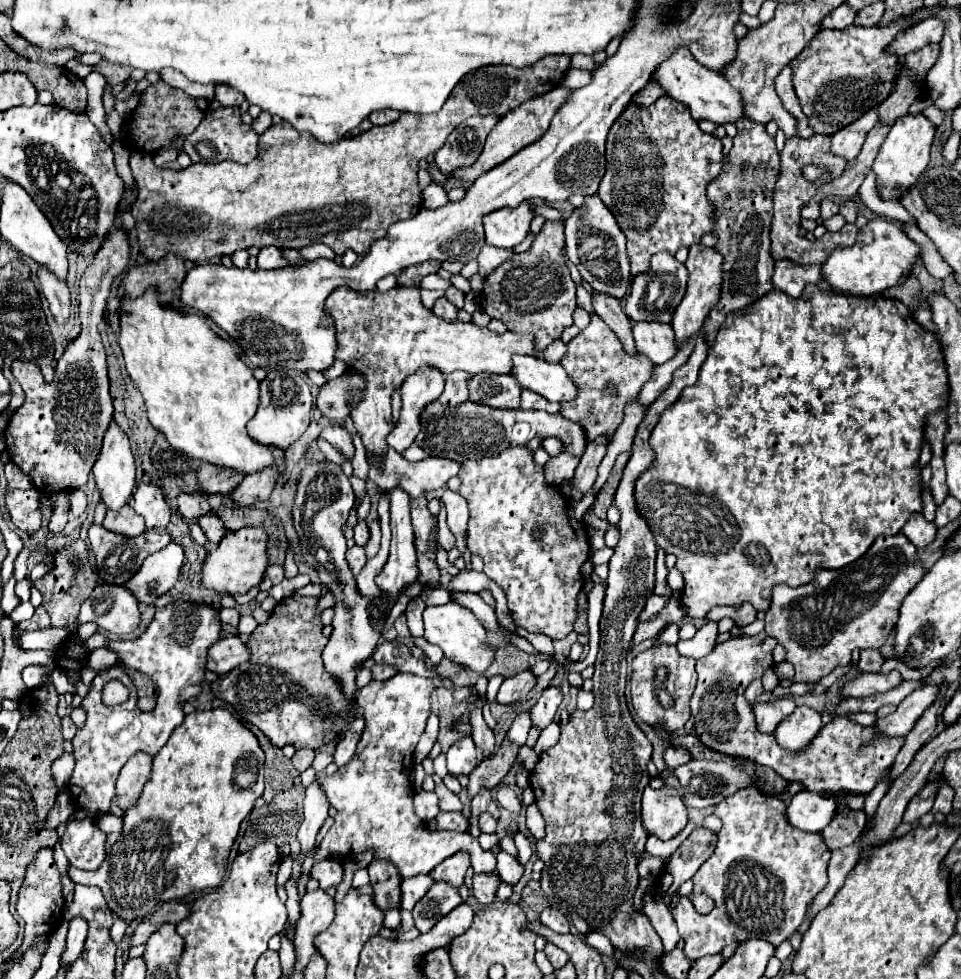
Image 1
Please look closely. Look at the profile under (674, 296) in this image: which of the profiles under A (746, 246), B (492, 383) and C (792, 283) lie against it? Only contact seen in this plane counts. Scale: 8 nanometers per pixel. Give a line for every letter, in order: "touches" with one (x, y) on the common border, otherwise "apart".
A: apart
B: apart
C: apart

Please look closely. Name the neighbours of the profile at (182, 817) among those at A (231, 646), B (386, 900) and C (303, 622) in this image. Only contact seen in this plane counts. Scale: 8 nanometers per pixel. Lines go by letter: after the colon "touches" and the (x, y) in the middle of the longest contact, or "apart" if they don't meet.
A: apart
B: apart
C: touches (235, 715)

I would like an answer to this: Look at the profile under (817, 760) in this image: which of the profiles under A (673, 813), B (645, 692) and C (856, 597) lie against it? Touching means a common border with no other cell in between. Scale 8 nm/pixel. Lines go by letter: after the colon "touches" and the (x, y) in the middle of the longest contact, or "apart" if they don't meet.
A: apart
B: touches (694, 687)
C: touches (770, 636)

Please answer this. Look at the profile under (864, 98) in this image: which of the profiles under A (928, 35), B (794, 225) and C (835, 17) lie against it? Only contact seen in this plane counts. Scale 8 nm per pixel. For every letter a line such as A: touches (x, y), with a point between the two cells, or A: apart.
A: touches (893, 40)
B: touches (821, 134)
C: touches (836, 29)

